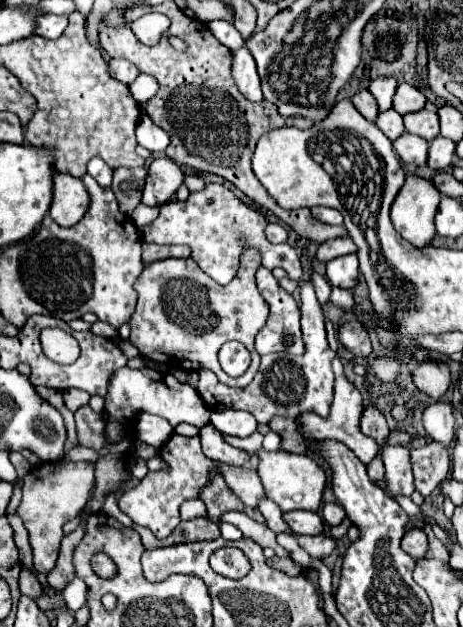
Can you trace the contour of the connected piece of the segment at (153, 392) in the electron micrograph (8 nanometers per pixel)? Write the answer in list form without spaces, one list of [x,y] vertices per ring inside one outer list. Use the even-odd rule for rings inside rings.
[[[122,367],[112,373],[110,385],[108,385],[108,395],[106,395],[106,411],[104,415],[106,422],[120,420],[124,424],[125,436],[133,434],[134,421],[140,411],[148,411],[152,415],[160,415],[169,421],[172,427],[180,423],[190,423],[194,427],[204,427],[210,423],[210,409],[204,409],[202,397],[198,395],[196,389],[192,389],[186,383],[180,383],[174,375],[170,373],[160,373],[150,367],[142,369],[130,369]],[[132,427],[132,430],[129,428]]]

